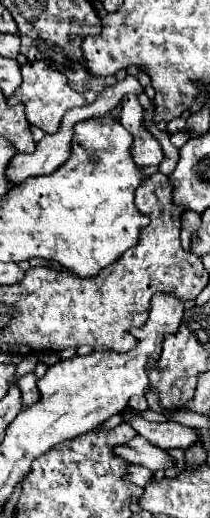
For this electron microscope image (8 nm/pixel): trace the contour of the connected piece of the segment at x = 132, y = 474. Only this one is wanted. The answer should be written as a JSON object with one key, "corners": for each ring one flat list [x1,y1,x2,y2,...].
{"corners":[[133,465,133,469,129,469,129,473,125,477,127,477,127,481,131,481,135,485,145,487,145,485,149,485,153,481,153,471,143,467,143,465]]}

